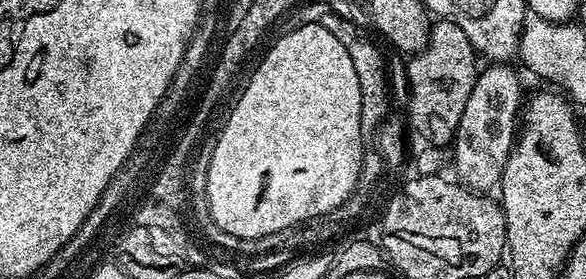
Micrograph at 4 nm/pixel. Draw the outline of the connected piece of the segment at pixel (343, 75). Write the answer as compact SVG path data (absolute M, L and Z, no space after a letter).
M322 22L307 23L304 27L295 27L288 35L283 35L267 51L267 56L259 63L259 68L251 75L247 88L239 95L231 116L226 116L223 131L216 141L215 148L205 168L207 185L205 185L209 218L225 233L233 233L233 237L252 239L265 237L269 233L277 233L281 229L289 229L289 225L297 225L309 221L318 215L337 209L355 192L359 186L359 174L363 168L363 138L361 137L361 85L357 85L357 73L353 69L353 61L345 45L333 37Z

